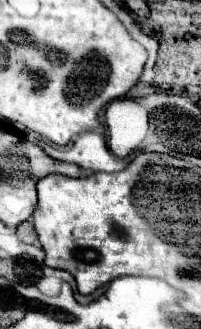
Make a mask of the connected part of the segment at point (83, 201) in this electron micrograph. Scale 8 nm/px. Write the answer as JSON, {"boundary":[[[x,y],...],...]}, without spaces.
{"boundary":[[[137,157],[133,165],[117,173],[93,173],[79,179],[47,175],[37,183],[39,205],[33,221],[39,243],[47,253],[45,265],[69,271],[81,295],[89,295],[123,275],[157,273],[157,265],[153,265],[157,249],[153,245],[165,241],[165,237],[157,237],[157,229],[149,229],[149,221],[129,201],[133,185],[141,181],[141,165],[145,165],[145,157]]]}

